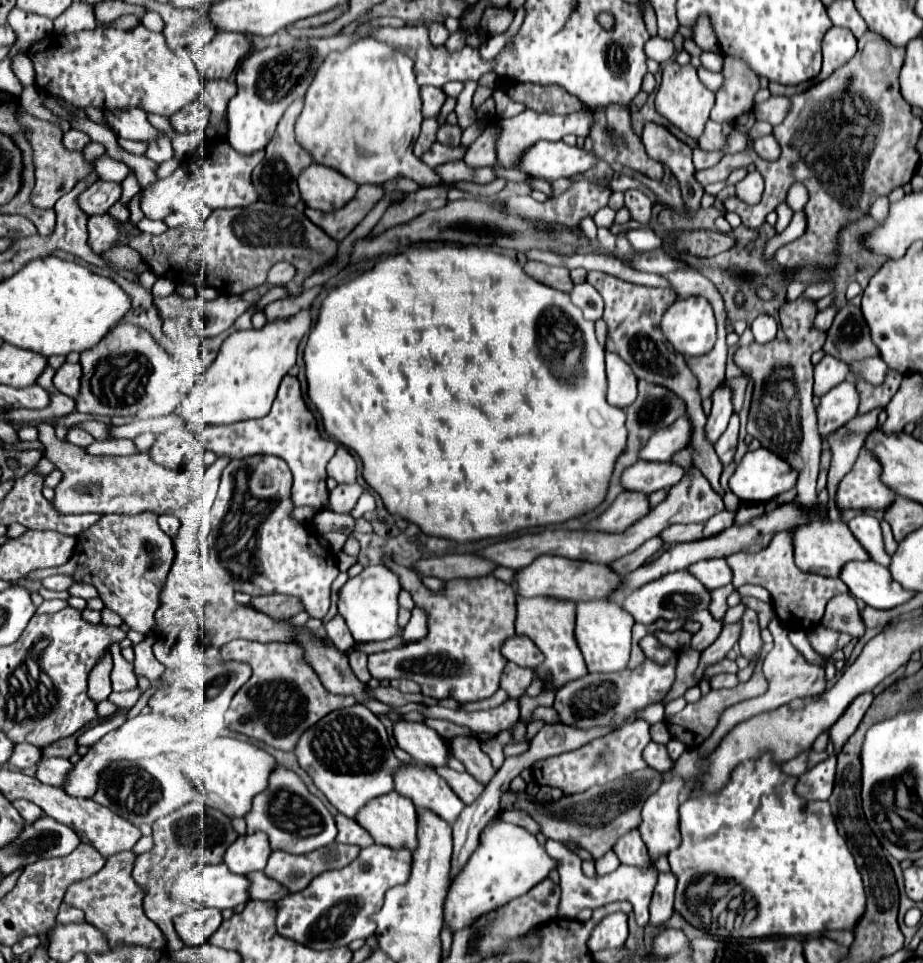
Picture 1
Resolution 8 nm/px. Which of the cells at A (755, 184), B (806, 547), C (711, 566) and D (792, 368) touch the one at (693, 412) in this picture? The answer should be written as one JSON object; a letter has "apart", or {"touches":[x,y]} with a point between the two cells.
{"A":"apart","B":"apart","C":"apart","D":"apart"}

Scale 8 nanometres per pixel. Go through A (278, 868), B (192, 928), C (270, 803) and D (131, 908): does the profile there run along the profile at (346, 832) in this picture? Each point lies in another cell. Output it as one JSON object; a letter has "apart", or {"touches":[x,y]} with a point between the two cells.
{"A":{"touches":[348,843]},"B":"apart","C":{"touches":[336,829]},"D":"apart"}

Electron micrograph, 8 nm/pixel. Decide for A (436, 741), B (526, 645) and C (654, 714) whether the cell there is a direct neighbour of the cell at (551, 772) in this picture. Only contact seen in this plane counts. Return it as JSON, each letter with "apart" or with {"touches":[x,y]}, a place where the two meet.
{"A":"apart","B":"apart","C":{"touches":[646,721]}}

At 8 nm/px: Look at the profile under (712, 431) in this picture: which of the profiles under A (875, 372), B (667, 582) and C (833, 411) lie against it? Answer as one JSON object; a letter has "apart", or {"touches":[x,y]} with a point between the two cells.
{"A":"apart","B":"apart","C":"apart"}

